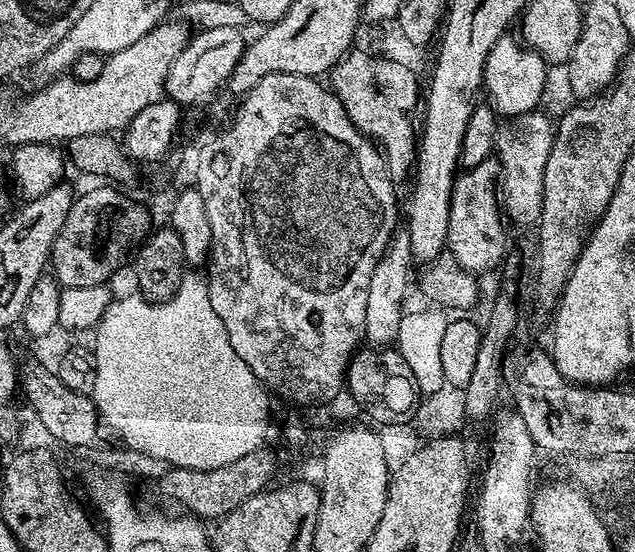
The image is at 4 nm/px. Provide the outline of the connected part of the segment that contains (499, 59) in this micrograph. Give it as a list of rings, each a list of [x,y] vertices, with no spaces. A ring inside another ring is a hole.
[[[512,35],[500,37],[498,43],[494,43],[494,47],[490,49],[484,68],[483,92],[486,97],[488,93],[487,100],[504,119],[533,112],[539,106],[536,104],[543,99],[544,88],[548,85],[549,62],[545,61],[543,55],[535,49],[517,41],[512,38]]]

